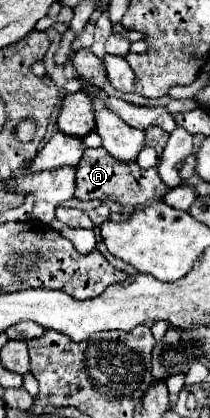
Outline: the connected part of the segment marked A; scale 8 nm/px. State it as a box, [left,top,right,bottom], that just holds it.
[74,147,170,207]

